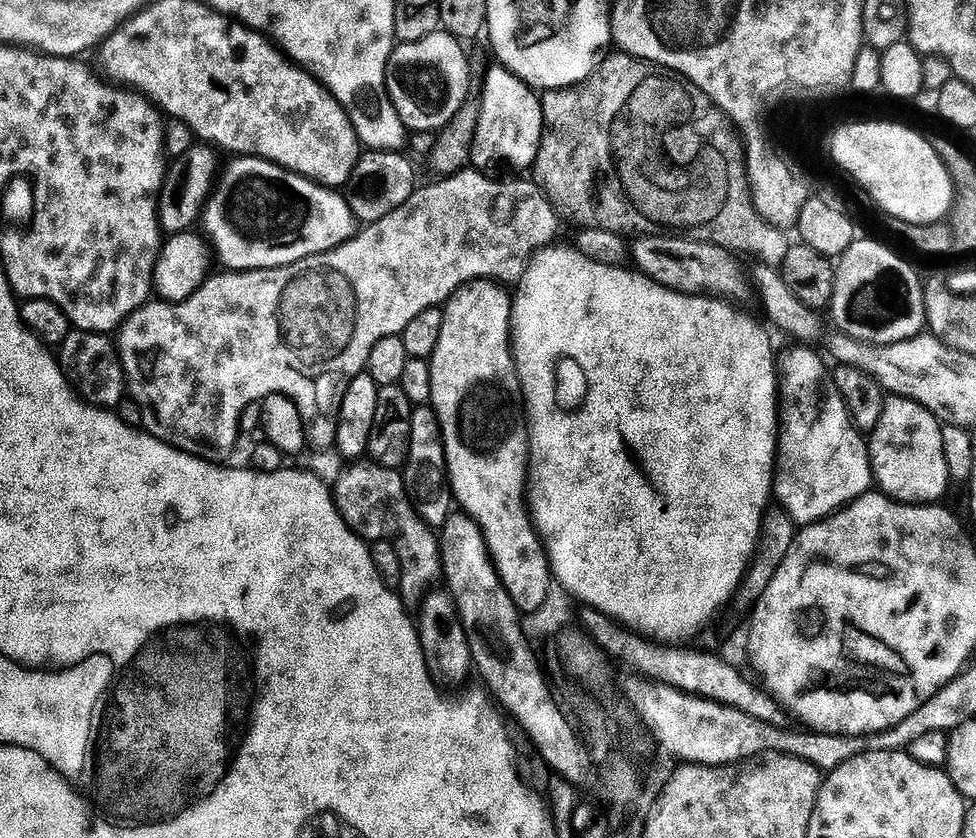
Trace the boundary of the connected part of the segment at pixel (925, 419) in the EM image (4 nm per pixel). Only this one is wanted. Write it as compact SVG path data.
M885 399L882 418L878 418L878 426L870 436L870 451L872 475L879 491L902 504L936 504L943 501L940 499L947 494L948 488L953 487L950 466L947 465L946 445L943 442L941 417L917 400Z

